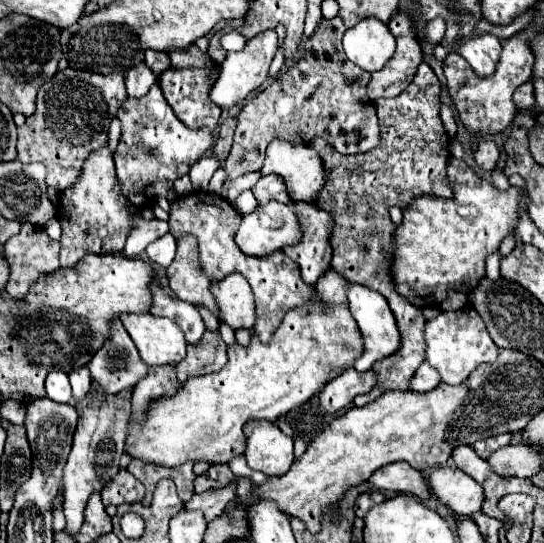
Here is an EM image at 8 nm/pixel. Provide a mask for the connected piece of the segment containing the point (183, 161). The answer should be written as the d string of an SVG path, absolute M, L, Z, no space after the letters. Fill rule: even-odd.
M157 83L145 97L129 97L117 111L117 117L121 119L123 129L115 149L117 179L121 191L135 207L145 207L157 197L169 197L175 179L187 175L191 165L213 149L213 131L207 127L189 129L183 125L165 101Z

